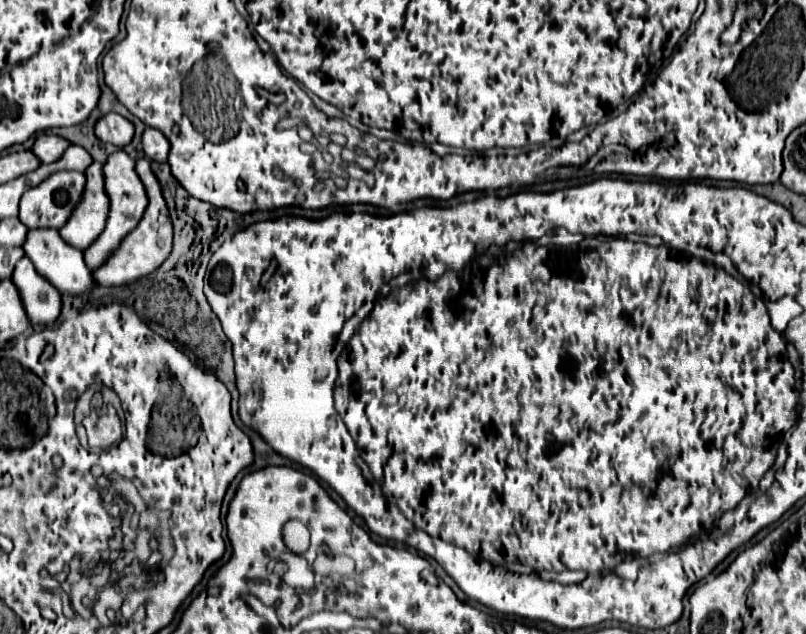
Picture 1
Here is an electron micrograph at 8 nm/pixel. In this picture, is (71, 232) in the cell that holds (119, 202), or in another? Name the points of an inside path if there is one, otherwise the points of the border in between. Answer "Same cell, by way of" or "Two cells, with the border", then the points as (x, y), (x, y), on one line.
Two cells, with the border (83, 252), (104, 232), (108, 220), (110, 200), (105, 188), (103, 164)

